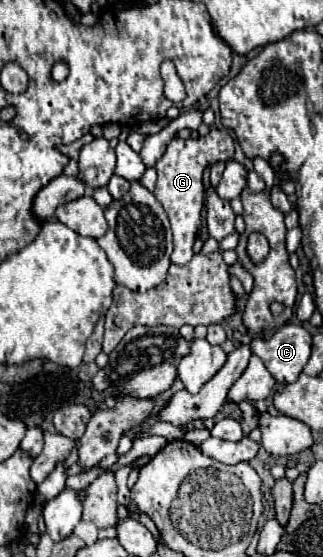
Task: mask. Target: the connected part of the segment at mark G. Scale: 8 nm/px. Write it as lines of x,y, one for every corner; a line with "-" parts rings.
209,130
207,136
201,138
187,138
177,140
173,138
165,150
165,154
157,160
155,170
159,174
155,186
155,198
165,208
171,230
173,230
173,244
175,250
171,254
173,264
187,264
193,258
193,244
197,240
197,232
201,226
201,212
203,212
203,174
209,166
217,162
229,162
235,154
235,138
227,130

